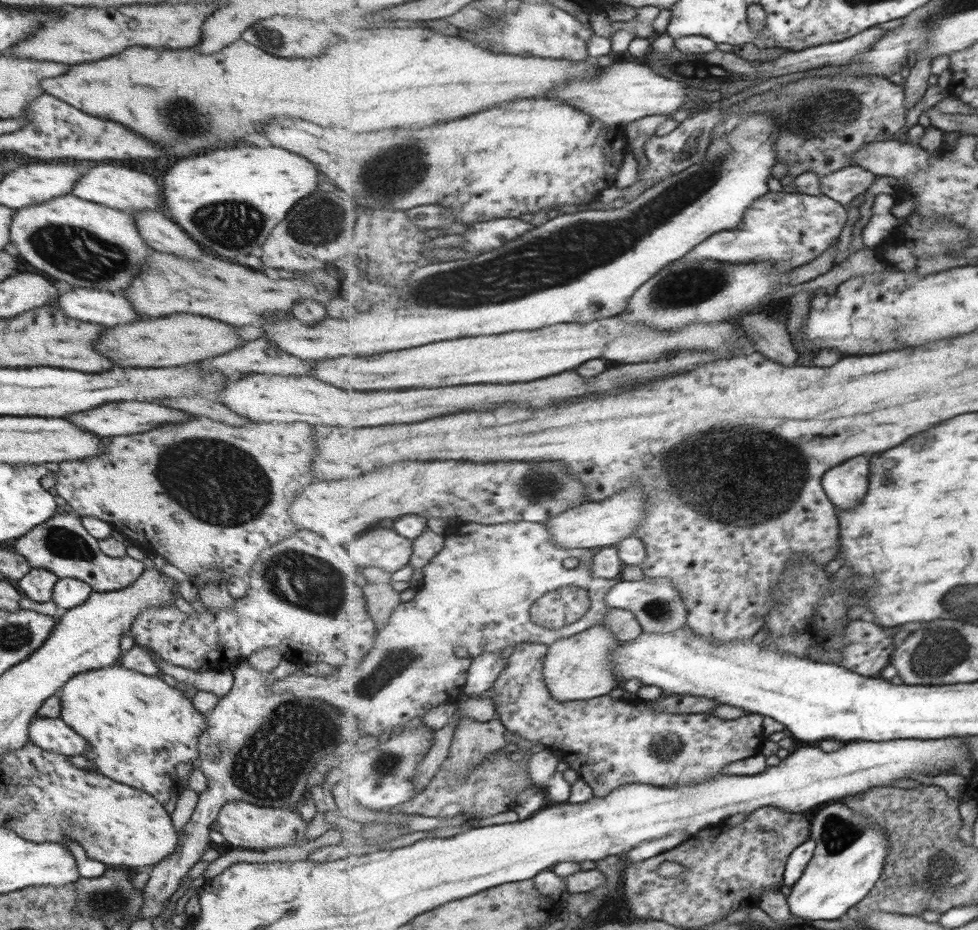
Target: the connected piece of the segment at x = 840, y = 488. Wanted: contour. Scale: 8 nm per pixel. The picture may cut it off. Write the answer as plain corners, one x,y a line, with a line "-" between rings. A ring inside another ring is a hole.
868,456
854,458
826,473
824,488
836,506
846,510
858,508
870,490
870,476
872,476
870,458

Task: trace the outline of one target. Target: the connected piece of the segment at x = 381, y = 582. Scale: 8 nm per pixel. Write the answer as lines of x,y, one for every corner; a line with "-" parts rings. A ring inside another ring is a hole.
369,576
366,596
370,614
378,622
378,629
384,628
389,623
391,614
403,603
400,593
394,590
394,586
386,577

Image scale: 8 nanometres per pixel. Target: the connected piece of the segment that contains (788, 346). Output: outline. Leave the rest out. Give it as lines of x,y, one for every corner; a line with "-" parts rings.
750,314
740,318
750,338
756,340
756,348
762,354
770,354
776,362
786,362
786,366
796,366
800,352
794,348
792,336
784,322
772,320
768,314

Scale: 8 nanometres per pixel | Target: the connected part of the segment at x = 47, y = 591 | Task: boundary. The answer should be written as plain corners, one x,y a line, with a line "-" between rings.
32,568
21,580
17,580
18,590
34,602
48,602
53,599
53,590
59,579
49,570

